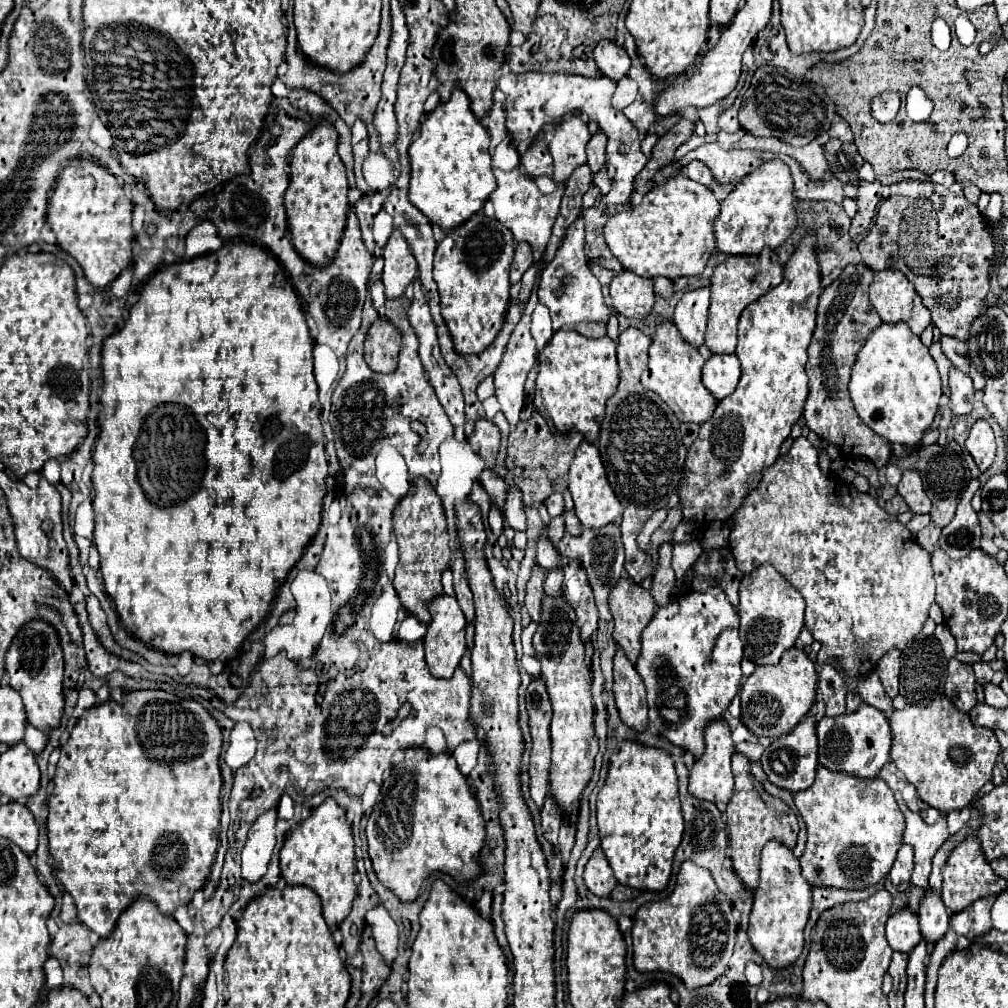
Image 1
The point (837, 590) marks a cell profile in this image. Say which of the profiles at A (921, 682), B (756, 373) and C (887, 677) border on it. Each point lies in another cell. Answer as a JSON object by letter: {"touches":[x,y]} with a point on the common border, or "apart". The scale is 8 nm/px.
{"A":{"touches":[910,639]},"B":{"touches":[754,487]},"C":{"touches":[884,654]}}

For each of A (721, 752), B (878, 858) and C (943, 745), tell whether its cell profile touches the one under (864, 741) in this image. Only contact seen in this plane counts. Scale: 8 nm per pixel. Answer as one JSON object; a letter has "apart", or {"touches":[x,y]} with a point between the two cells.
{"A":"apart","B":{"touches":[847,772]},"C":{"touches":[892,737]}}

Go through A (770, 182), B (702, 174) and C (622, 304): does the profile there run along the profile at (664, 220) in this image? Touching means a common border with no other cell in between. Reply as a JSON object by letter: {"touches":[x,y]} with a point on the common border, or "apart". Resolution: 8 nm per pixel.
{"A":{"touches":[713,226]},"B":{"touches":[694,180]},"C":{"touches":[636,273]}}

